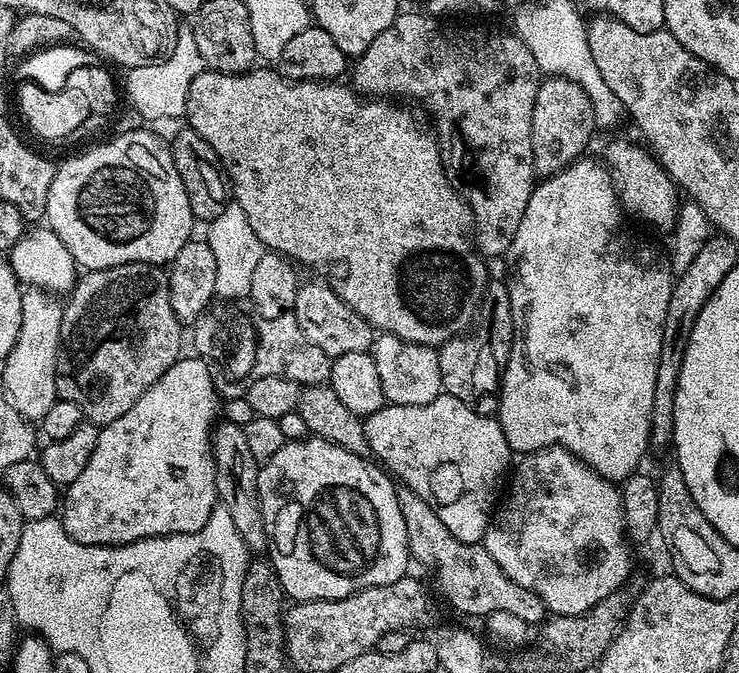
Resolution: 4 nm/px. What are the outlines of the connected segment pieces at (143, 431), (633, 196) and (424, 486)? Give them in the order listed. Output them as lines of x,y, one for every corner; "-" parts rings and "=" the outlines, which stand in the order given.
199,358
176,361
122,418
103,425
86,470
62,496
62,523
74,542
83,544
132,544
146,536
177,536
200,532
218,506
216,460
212,457
212,433
217,423
216,407
222,403
210,378
206,362
=
616,140
608,148
606,164
616,185
621,209
629,217
637,216
638,219
645,220
656,228
665,230
675,228
682,203
681,193
647,147
639,148
628,140
=
444,392
422,406
385,403
374,414
363,417
368,452
376,455
375,459
403,487
422,498
452,536
464,544
476,544
483,539
512,464
512,451
499,421
478,412
481,411

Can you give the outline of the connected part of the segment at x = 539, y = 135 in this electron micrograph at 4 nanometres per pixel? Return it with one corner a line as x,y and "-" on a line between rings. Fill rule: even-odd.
561,76
545,79
541,83
532,105
534,106
534,114
532,115
532,159
530,168
533,173
537,172
537,177
547,178
558,174
563,168
572,167
577,160
585,155
584,147
591,142
592,131
597,131
598,128
596,115
594,114
594,106
588,95
582,90
582,86

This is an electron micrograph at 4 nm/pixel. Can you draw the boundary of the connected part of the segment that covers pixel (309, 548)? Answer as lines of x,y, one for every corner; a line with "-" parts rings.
314,435
298,440
289,440
274,454
274,458
263,461
258,474
258,494
264,521
268,527
268,543
270,545
270,559
272,569
278,574
281,586
284,587
284,595
289,601
302,600
337,600
346,598
363,588
370,586
386,586
390,582
398,582
409,571
410,553
408,539
406,538
406,522
402,522
402,510
396,497
397,485
393,477
383,467
375,463
367,464
365,457
358,452
346,450
340,444
329,440
323,440

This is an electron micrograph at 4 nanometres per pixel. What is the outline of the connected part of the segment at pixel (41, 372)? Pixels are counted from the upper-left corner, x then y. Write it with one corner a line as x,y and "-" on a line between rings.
28,288
22,295
22,330
18,330
18,338
14,346
7,349
4,360
4,380
2,387
8,392
8,399
18,410
18,414
29,422
37,422
55,404
56,367
62,354
60,335
62,334
62,318
64,304
53,293
38,288

